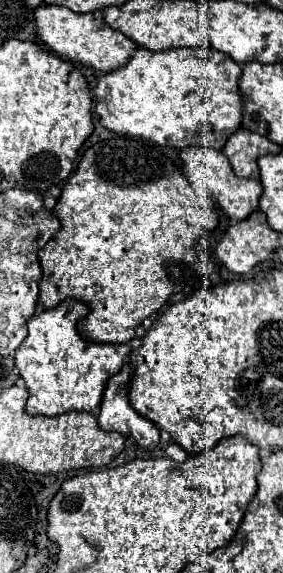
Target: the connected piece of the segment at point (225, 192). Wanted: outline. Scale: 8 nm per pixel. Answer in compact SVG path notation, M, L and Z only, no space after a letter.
M188 147L184 151L180 151L182 161L186 163L186 179L190 181L190 185L200 193L202 189L208 189L208 193L212 195L212 199L218 203L218 207L226 213L226 217L232 223L244 221L250 213L254 213L254 209L258 209L258 201L262 195L262 183L256 179L242 179L236 177L228 157L222 151L216 149L208 149L208 147Z

